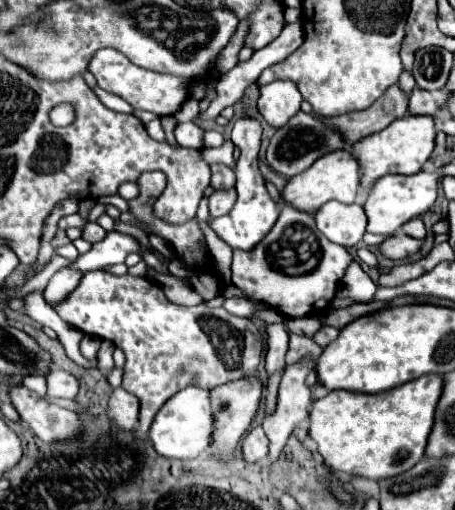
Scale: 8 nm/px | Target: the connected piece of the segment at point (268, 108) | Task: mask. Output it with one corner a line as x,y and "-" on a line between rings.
273,81
261,87
257,107
263,119
271,127
279,129
285,123
289,123
289,119
299,111
301,101
301,93
293,81

